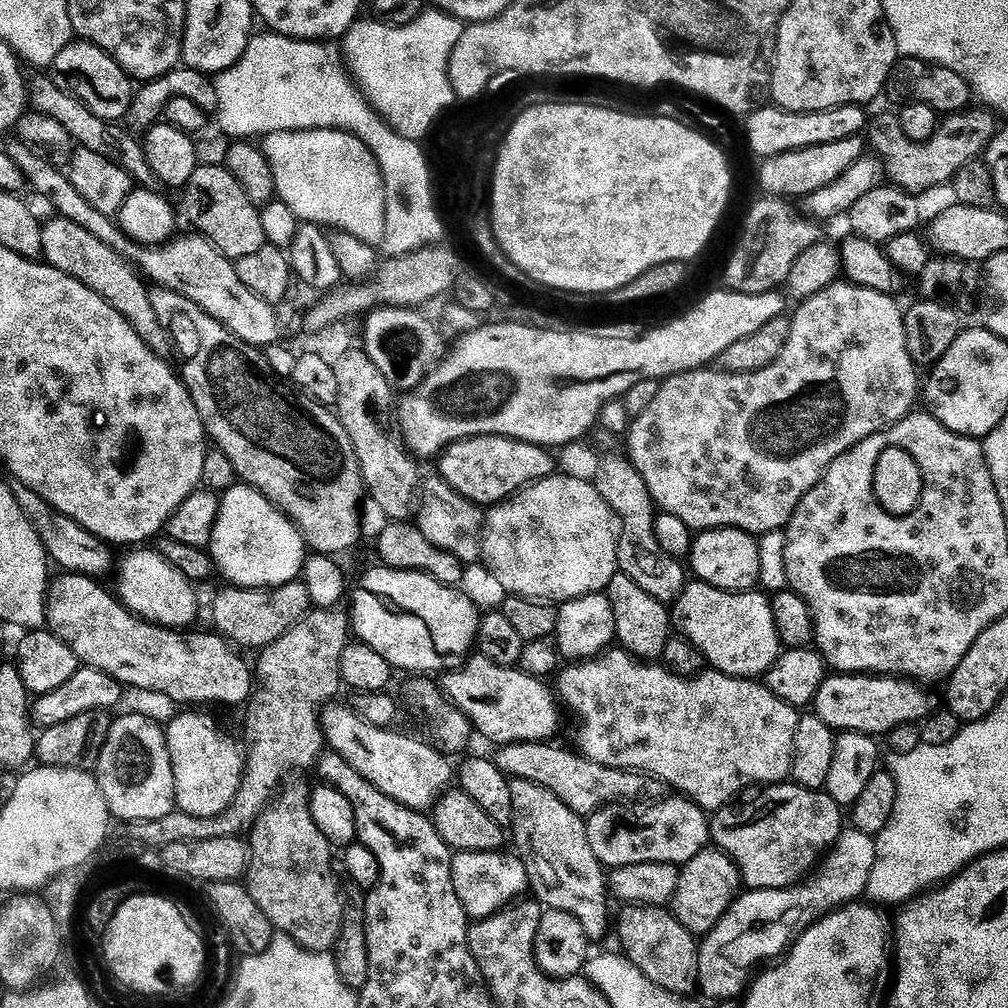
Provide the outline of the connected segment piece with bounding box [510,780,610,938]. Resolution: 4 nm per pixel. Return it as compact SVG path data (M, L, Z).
M512 780L512 797L514 798L514 818L512 819L512 826L510 829L510 836L516 839L518 855L524 861L524 868L528 871L528 883L531 891L536 891L536 896L545 905L548 910L555 910L557 912L565 912L574 918L578 918L578 922L582 922L582 926L588 931L589 937L596 938L600 936L608 928L608 900L610 901L610 893L608 890L608 882L606 879L606 869L603 864L598 862L598 858L594 854L594 846L590 846L590 838L588 837L588 826L585 817L580 816L574 810L570 810L570 806L566 802L562 802L556 797L553 792L546 790L540 784L534 782L526 782L525 780Z

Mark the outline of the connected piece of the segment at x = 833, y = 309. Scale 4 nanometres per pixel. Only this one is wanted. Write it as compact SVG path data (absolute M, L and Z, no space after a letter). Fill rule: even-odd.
M837 282L829 286L826 290L822 290L818 294L814 294L809 300L803 301L799 305L800 308L796 312L796 317L791 317L790 323L792 329L790 330L790 338L786 342L786 346L782 350L782 354L777 360L770 366L766 366L762 370L757 372L733 372L731 370L721 370L716 366L705 366L703 368L697 368L695 370L689 370L687 372L677 372L669 375L669 380L661 383L657 390L657 397L654 398L650 406L646 408L645 412L631 421L630 427L626 433L626 441L628 440L628 449L626 449L627 455L632 461L632 465L638 470L638 474L642 474L642 478L646 482L646 486L650 490L652 495L652 501L656 504L657 509L660 512L669 512L674 514L674 518L682 518L682 522L686 522L686 526L693 530L707 530L709 528L737 528L743 532L750 532L753 534L763 534L766 532L778 532L787 529L790 518L794 514L794 510L798 506L798 502L802 502L802 498L811 488L816 487L817 482L824 476L824 471L835 462L839 456L846 454L856 445L858 442L862 442L866 438L870 438L876 432L882 432L885 428L891 428L892 425L897 424L902 418L906 418L909 412L913 411L917 407L916 396L918 400L918 384L916 388L916 372L918 372L918 366L912 360L913 349L909 348L907 340L906 330L906 312L903 308L900 309L898 305L892 301L893 297L887 292L879 292L873 288L863 288L857 284L851 282Z

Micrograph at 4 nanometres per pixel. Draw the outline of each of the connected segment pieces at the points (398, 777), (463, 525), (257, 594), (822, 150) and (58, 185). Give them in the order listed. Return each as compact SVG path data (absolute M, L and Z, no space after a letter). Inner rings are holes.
M340 702L329 703L323 709L322 727L331 751L344 756L346 762L350 762L350 766L354 766L354 770L358 770L366 782L382 790L382 794L408 808L431 809L441 793L453 783L454 768L448 765L449 757L443 751L437 750L431 743L423 744L412 736L403 736L397 730L370 726L370 722L352 711L351 707L344 705L343 708Z
M425 479L419 489L418 503L414 508L414 523L422 530L422 534L426 534L426 538L430 538L430 542L442 546L442 550L454 554L466 566L472 566L472 563L479 561L482 556L485 513L481 505L465 498L447 480L435 479Z
M307 583L281 584L278 588L242 588L224 586L212 600L212 620L216 629L233 645L263 650L286 634L313 607L311 590Z
M848 134L845 140L829 139L827 142L815 144L812 148L803 148L787 152L781 156L771 156L769 160L763 161L760 168L760 188L769 192L772 198L792 198L788 196L800 196L807 198L822 186L830 186L850 166L854 166L862 159L866 152L866 140L860 134Z
M13 139L6 145L8 157L14 162L14 166L18 166L18 170L22 170L27 187L33 188L42 199L49 200L60 211L57 213L63 219L74 222L74 226L82 226L82 230L90 230L90 234L94 234L98 242L107 244L117 254L132 261L146 276L148 274L153 279L151 281L155 285L190 298L190 302L206 310L206 314L230 329L242 342L265 350L281 343L277 309L258 298L258 294L246 290L242 278L238 278L235 263L227 260L205 236L191 234L181 244L173 243L168 246L173 248L165 247L163 250L137 244L110 217L98 214L98 210L94 210L94 206L90 206L90 202L86 202L86 198L82 198L82 194L74 190L72 181L57 165L41 156L36 149L28 147L22 139Z

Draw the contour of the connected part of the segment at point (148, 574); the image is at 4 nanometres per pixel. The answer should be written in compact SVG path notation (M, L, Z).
M136 550L132 556L132 564L128 564L124 568L124 581L120 584L120 592L118 591L119 599L122 601L125 608L128 608L130 611L135 612L137 616L142 620L148 621L149 624L158 624L161 628L171 628L173 630L184 630L187 629L187 624L192 624L196 620L196 592L194 589L193 581L187 580L181 572L174 570L174 566L170 566L170 562L166 562L162 559L159 554L159 551L152 550L152 552L140 552L144 550Z

